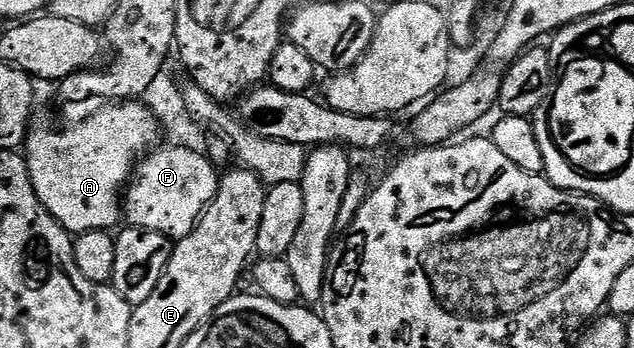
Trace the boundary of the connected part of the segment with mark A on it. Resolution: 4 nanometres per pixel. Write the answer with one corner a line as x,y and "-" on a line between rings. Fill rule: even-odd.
124,100
107,104
104,110
96,112
92,118
84,120
80,126
67,126
64,130
54,130
47,122
32,121
25,143
27,171
35,189
37,200
72,235
78,236
90,230
110,231
121,222
121,195
132,177
137,165
137,157
148,153
161,138
161,126
150,108
139,100

